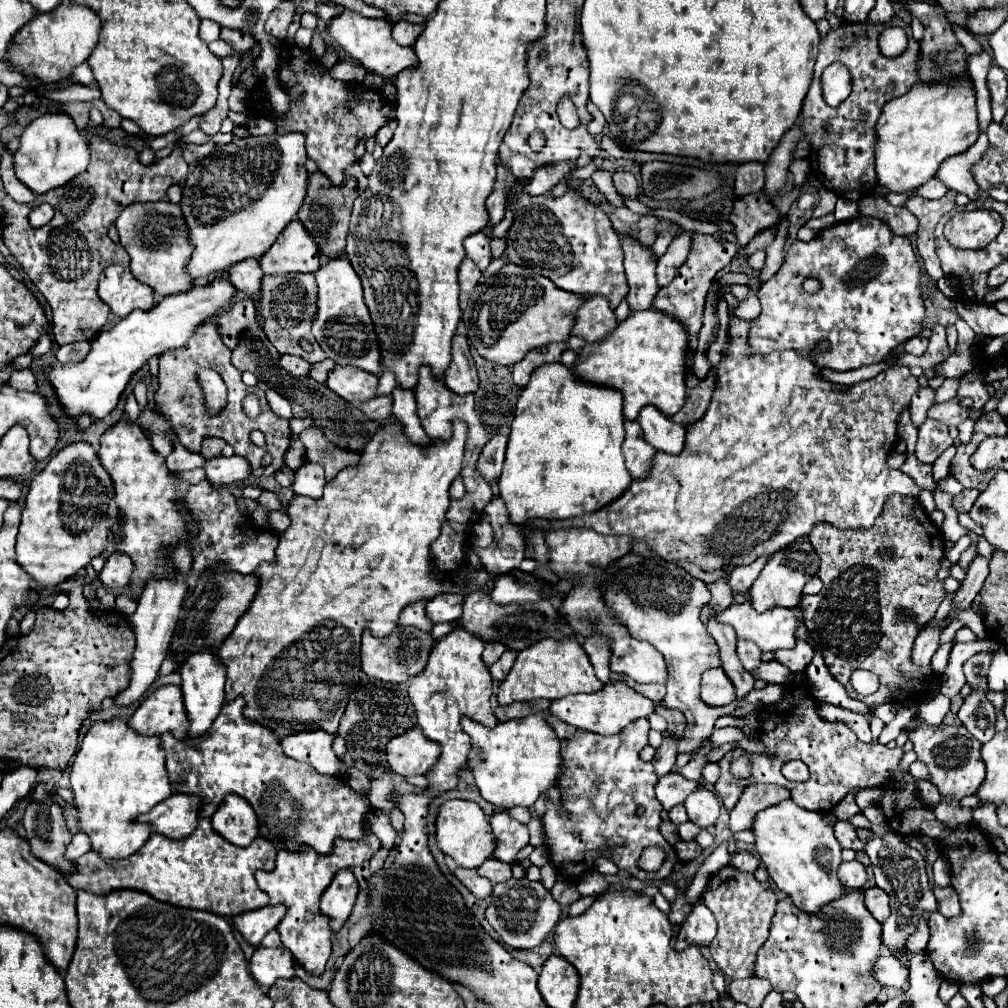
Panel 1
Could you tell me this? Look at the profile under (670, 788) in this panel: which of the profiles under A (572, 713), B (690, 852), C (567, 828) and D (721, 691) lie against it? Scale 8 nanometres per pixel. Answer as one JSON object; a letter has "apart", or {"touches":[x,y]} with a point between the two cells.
{"A":"apart","B":"apart","C":{"touches":[655,795]},"D":"apart"}

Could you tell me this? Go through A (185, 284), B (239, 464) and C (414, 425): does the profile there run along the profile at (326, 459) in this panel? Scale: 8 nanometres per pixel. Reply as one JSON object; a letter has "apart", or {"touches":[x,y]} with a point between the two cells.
{"A":"apart","B":"apart","C":"apart"}

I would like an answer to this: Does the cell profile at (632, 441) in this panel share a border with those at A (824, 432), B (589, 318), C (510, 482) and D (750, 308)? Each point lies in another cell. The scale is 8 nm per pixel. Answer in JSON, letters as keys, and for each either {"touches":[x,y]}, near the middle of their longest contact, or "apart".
{"A":{"touches":[648,468]},"B":"apart","C":{"touches":[622,451]},"D":"apart"}

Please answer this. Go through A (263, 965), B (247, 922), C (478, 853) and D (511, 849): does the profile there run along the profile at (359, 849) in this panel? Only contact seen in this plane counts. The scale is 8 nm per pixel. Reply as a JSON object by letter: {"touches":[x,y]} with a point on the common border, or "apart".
{"A":{"touches":[289,951]},"B":{"touches":[285,912]},"C":"apart","D":"apart"}

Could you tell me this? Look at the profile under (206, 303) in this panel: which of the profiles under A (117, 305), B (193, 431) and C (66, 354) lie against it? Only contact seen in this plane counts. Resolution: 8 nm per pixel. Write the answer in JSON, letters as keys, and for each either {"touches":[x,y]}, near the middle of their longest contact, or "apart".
{"A":{"touches":[136,309]},"B":{"touches":[187,340]},"C":{"touches":[78,361]}}

